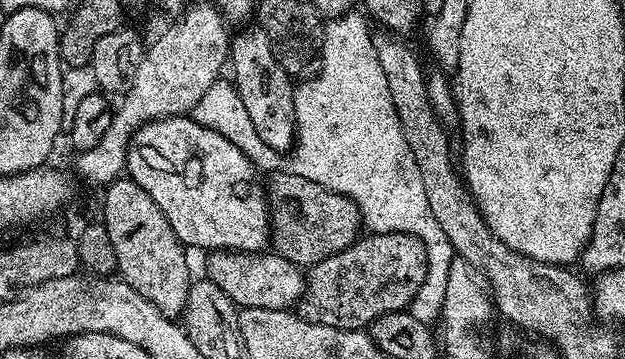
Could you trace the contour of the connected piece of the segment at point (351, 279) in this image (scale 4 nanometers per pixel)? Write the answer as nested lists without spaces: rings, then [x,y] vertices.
[[[400,231],[364,234],[351,246],[317,261],[306,272],[303,298],[297,304],[298,314],[311,323],[329,325],[333,329],[357,331],[368,328],[381,313],[405,311],[411,306],[411,299],[421,289],[427,276],[427,250],[416,235],[406,235]]]

